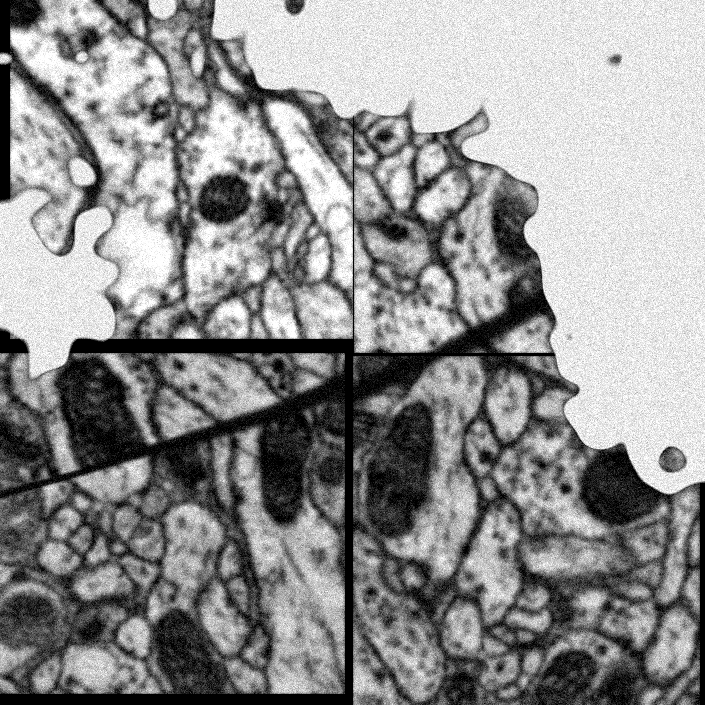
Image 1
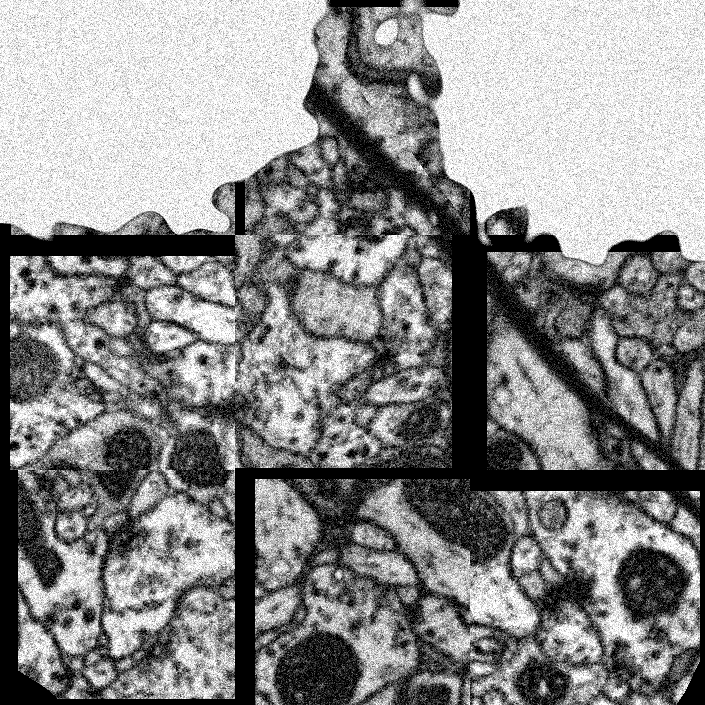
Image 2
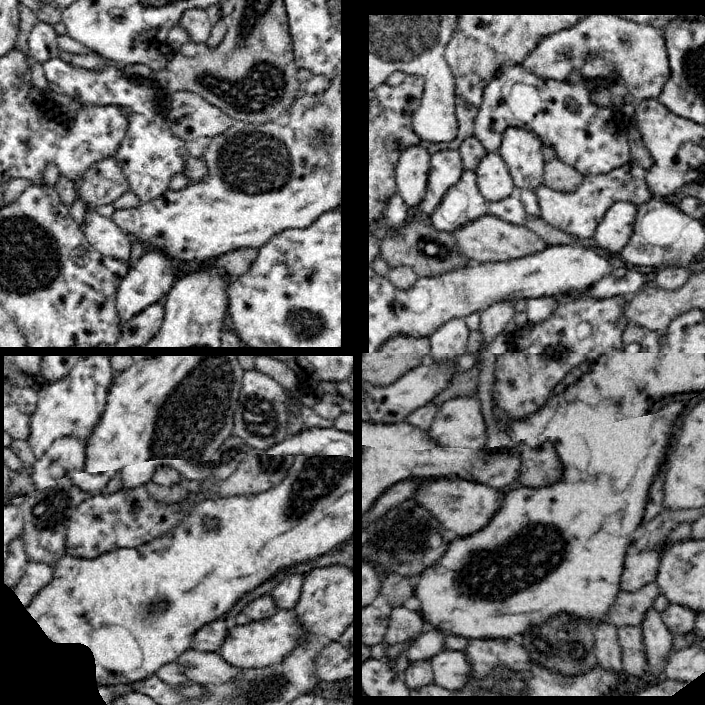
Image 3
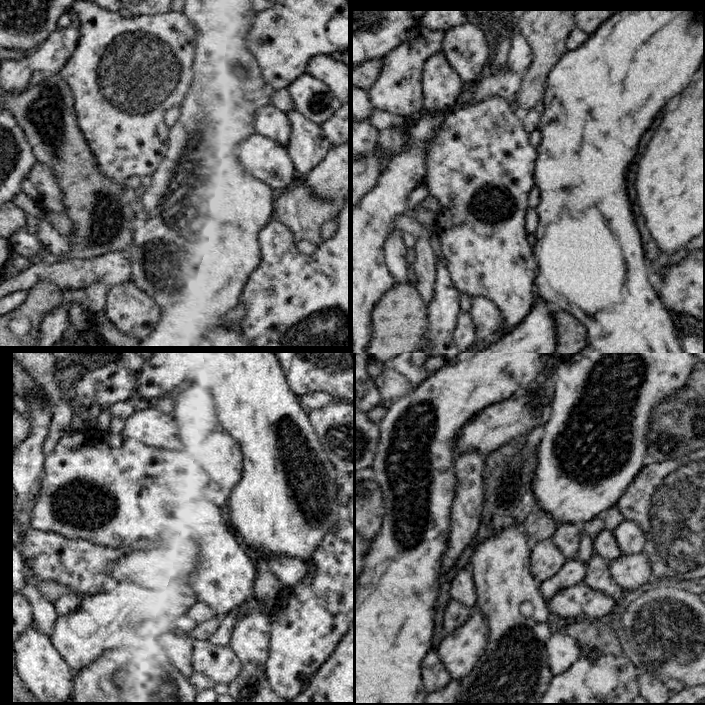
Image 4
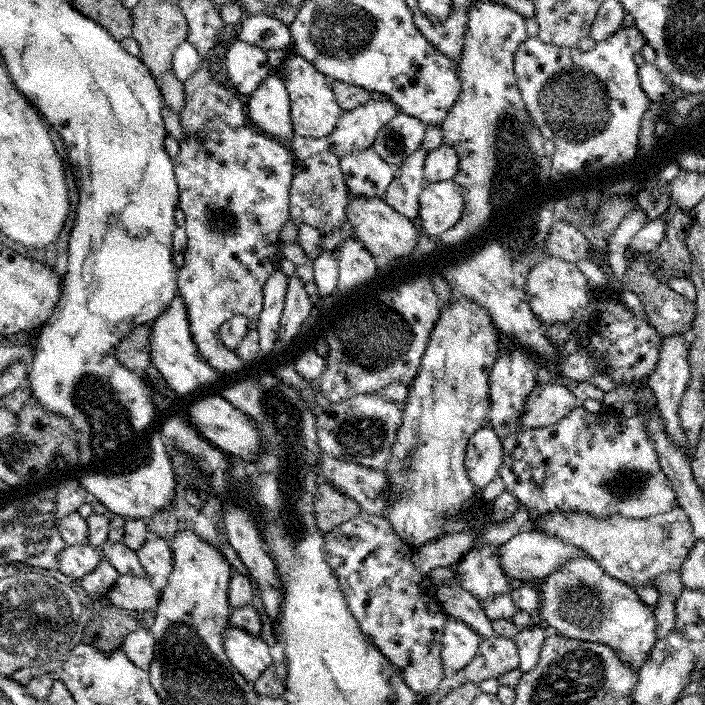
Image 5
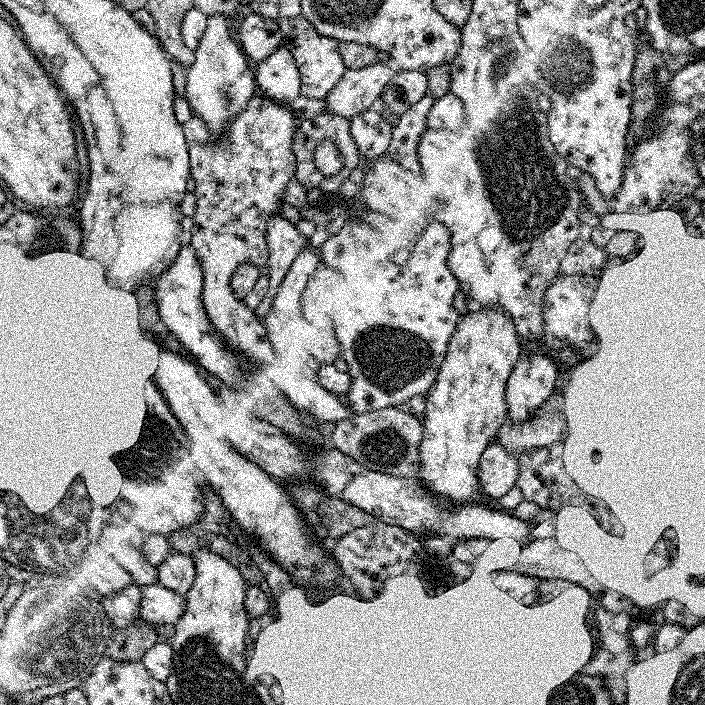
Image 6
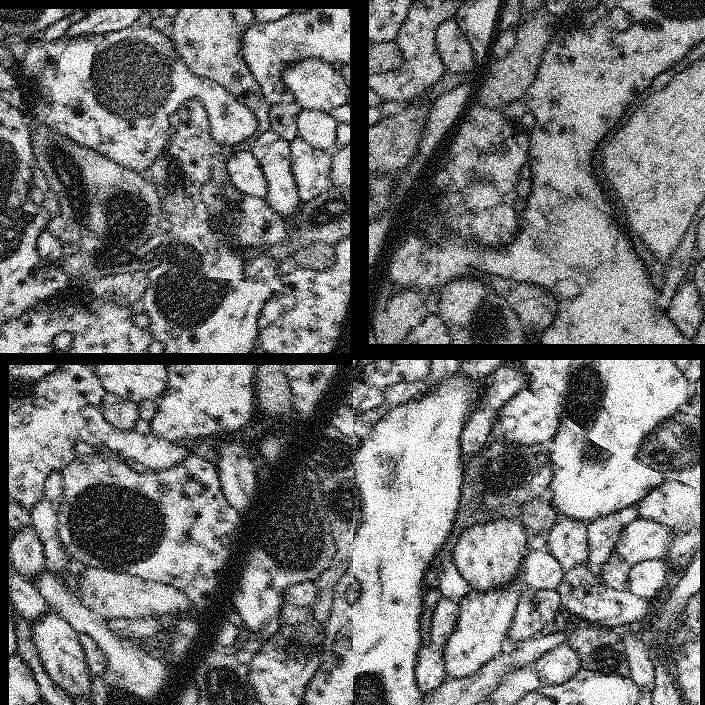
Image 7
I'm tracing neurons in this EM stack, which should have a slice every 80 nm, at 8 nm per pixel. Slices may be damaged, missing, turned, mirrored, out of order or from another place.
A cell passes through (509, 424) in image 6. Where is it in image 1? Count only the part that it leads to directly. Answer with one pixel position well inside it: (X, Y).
(556, 405)

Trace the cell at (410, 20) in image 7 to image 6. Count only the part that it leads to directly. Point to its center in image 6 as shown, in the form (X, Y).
(319, 67)

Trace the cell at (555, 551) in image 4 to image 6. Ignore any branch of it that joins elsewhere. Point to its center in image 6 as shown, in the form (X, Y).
(175, 574)

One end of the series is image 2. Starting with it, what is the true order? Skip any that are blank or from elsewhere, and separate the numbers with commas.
2, 7, 3, 1, 4, 5, 6

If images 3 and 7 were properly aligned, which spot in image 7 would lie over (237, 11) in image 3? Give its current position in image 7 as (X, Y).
(48, 180)

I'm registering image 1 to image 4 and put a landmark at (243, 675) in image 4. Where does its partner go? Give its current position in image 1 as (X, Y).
(466, 681)

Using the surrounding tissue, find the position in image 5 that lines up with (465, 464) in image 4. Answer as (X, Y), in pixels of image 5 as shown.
(235, 456)

